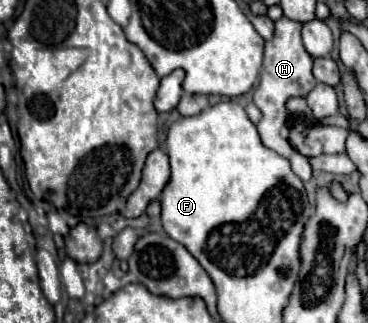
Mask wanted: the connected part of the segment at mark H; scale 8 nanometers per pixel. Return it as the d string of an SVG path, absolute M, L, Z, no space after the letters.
M281 17L279 21L275 21L275 35L271 41L265 43L263 71L261 71L259 87L255 89L255 95L253 95L253 103L263 113L263 119L257 123L263 145L277 151L281 157L289 157L293 153L293 147L289 145L289 141L281 137L281 127L285 125L287 115L289 115L285 101L295 95L305 97L317 85L313 73L311 73L311 67L313 67L313 57L303 47L301 23L291 21L287 17Z

